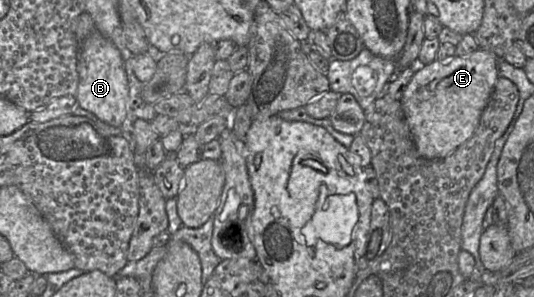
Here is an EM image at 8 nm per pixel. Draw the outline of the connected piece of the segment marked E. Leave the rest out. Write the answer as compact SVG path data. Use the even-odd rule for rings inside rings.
M478 49L466 57L454 56L447 62L435 59L428 65L419 65L400 101L420 156L430 160L444 158L472 137L499 77L499 60L503 59L498 59L490 51Z

